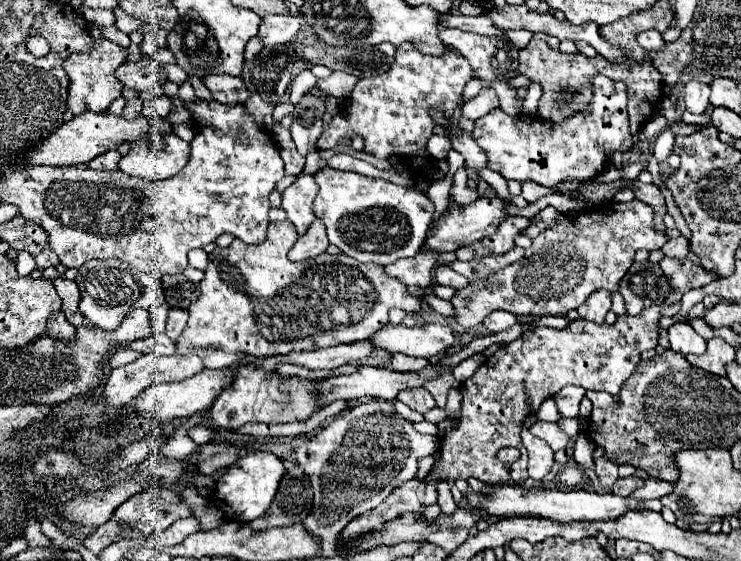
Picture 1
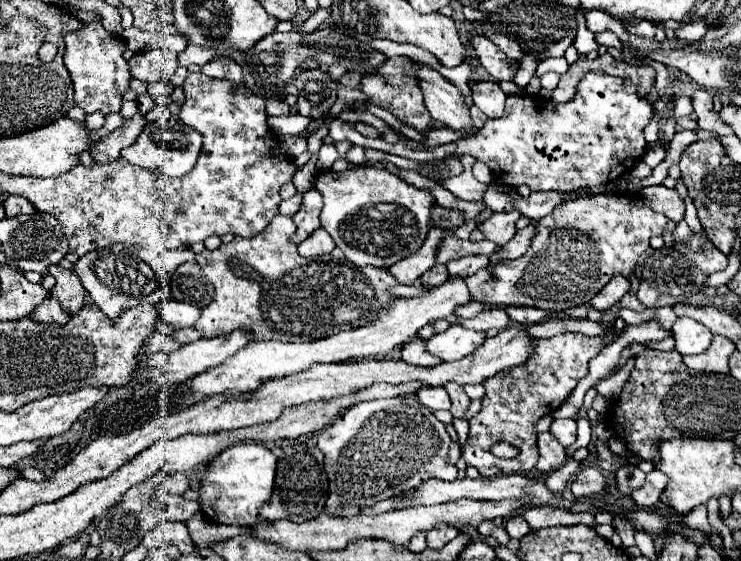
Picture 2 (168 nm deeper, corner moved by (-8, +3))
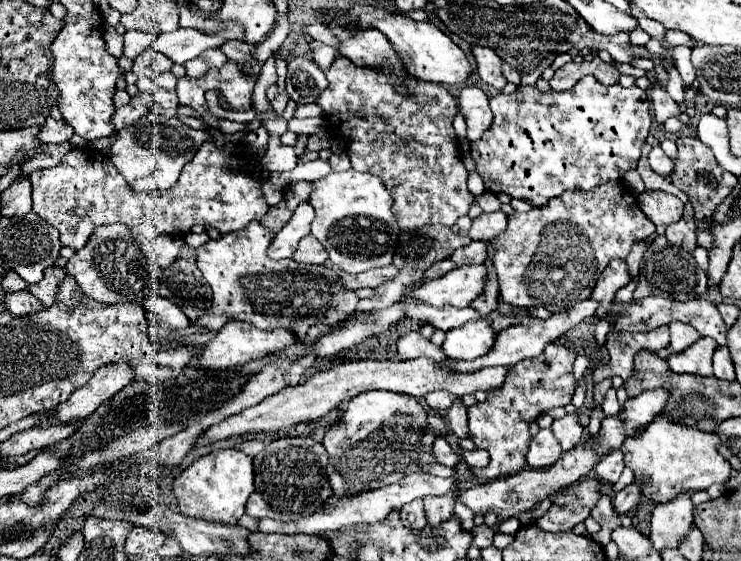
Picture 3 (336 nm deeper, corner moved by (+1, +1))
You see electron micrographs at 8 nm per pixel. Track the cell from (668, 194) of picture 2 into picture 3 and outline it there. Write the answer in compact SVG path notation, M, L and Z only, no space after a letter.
M646 190L638 194L638 206L654 224L662 226L678 222L684 210L684 204L676 196L662 190Z

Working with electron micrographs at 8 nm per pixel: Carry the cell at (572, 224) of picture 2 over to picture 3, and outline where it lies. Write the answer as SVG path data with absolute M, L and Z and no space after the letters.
M606 182L582 194L566 192L558 198L552 198L546 206L534 208L524 214L514 214L508 218L506 234L500 234L494 242L490 242L496 248L492 262L498 272L500 302L520 308L544 306L550 312L568 310L576 302L590 298L596 280L614 258L624 260L632 246L654 234L654 230L654 222L650 222L650 218L640 210L634 192L622 182Z

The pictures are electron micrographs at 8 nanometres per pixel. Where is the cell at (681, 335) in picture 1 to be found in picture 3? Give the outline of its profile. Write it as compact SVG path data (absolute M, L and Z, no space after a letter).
M670 322L668 328L670 328L670 350L674 354L684 352L686 346L694 344L700 338L698 330L694 330L692 326L688 326L684 322Z

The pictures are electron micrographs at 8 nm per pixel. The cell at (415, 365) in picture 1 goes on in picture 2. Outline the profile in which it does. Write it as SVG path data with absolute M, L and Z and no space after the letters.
M415 338L415 340L409 340L403 350L401 350L401 360L403 362L409 362L409 364L415 364L415 366L437 366L441 360L437 356L431 356L427 352L427 346L425 346L425 340L421 338Z

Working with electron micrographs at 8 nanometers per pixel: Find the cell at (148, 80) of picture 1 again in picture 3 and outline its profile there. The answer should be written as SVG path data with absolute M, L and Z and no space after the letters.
M150 48L146 52L142 52L136 60L134 60L134 66L132 66L132 72L138 76L138 78L154 78L156 74L162 74L162 72L168 72L172 68L172 60L168 56L164 56L160 50L156 48Z

